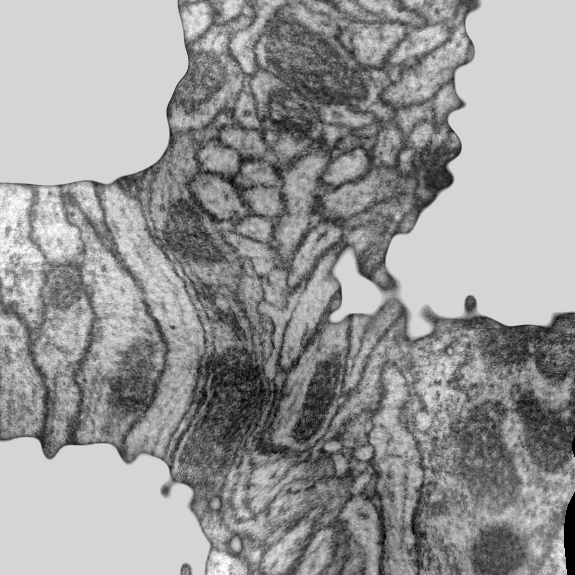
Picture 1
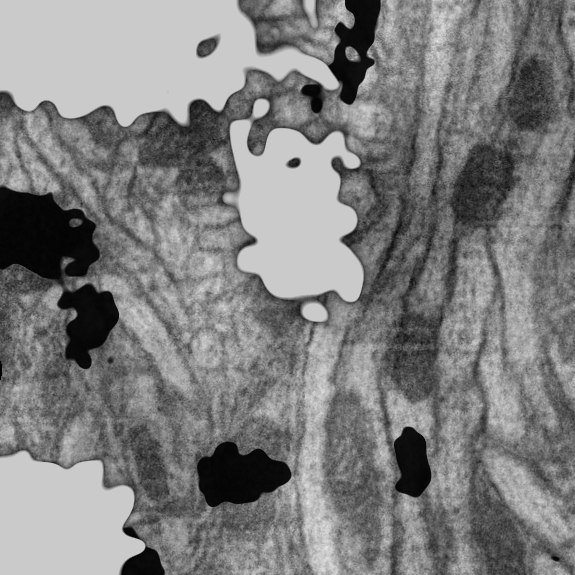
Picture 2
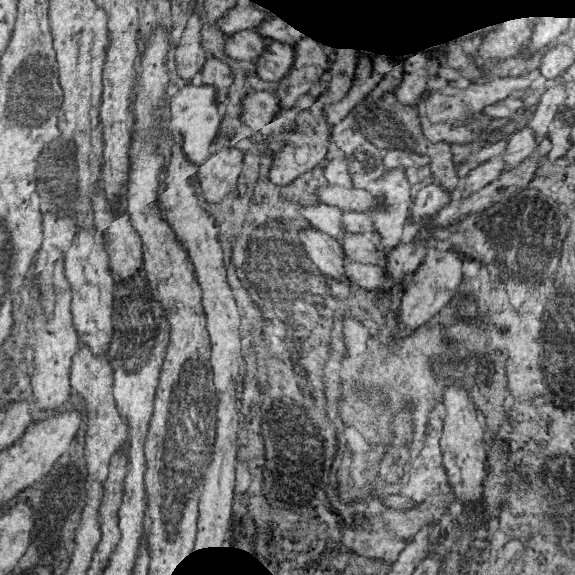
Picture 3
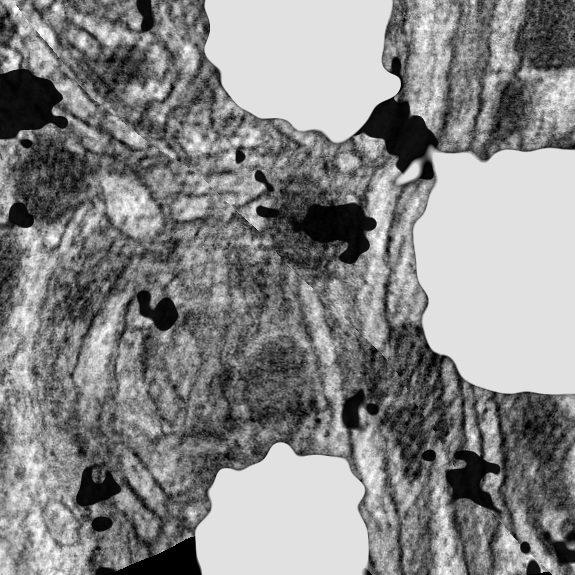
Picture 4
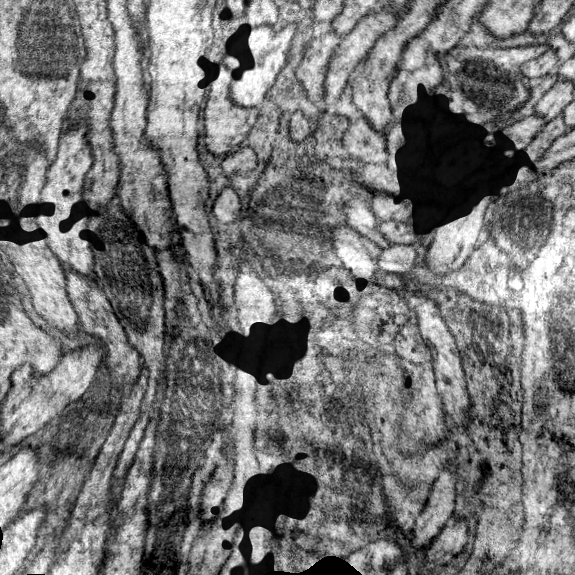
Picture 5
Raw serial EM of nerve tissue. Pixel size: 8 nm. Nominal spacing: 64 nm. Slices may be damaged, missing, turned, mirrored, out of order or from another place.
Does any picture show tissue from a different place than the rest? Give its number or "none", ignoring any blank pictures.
none

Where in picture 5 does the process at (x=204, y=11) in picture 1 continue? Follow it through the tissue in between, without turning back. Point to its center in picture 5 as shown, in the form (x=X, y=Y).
(x=312, y=71)

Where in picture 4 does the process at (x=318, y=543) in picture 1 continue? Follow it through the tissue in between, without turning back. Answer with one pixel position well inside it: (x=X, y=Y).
(x=122, y=499)

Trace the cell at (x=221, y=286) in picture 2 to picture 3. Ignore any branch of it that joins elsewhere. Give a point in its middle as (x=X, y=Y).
(x=369, y=278)

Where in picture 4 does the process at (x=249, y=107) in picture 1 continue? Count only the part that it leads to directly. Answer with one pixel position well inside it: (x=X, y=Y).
(x=247, y=136)

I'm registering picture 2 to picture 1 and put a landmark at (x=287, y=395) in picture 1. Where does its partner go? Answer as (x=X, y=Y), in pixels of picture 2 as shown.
(x=190, y=458)

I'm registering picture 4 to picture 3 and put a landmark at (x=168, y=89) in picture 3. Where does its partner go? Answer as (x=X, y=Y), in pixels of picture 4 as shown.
(x=410, y=38)

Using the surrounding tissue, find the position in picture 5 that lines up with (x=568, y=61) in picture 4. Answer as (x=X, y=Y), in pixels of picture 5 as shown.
(x=29, y=69)

